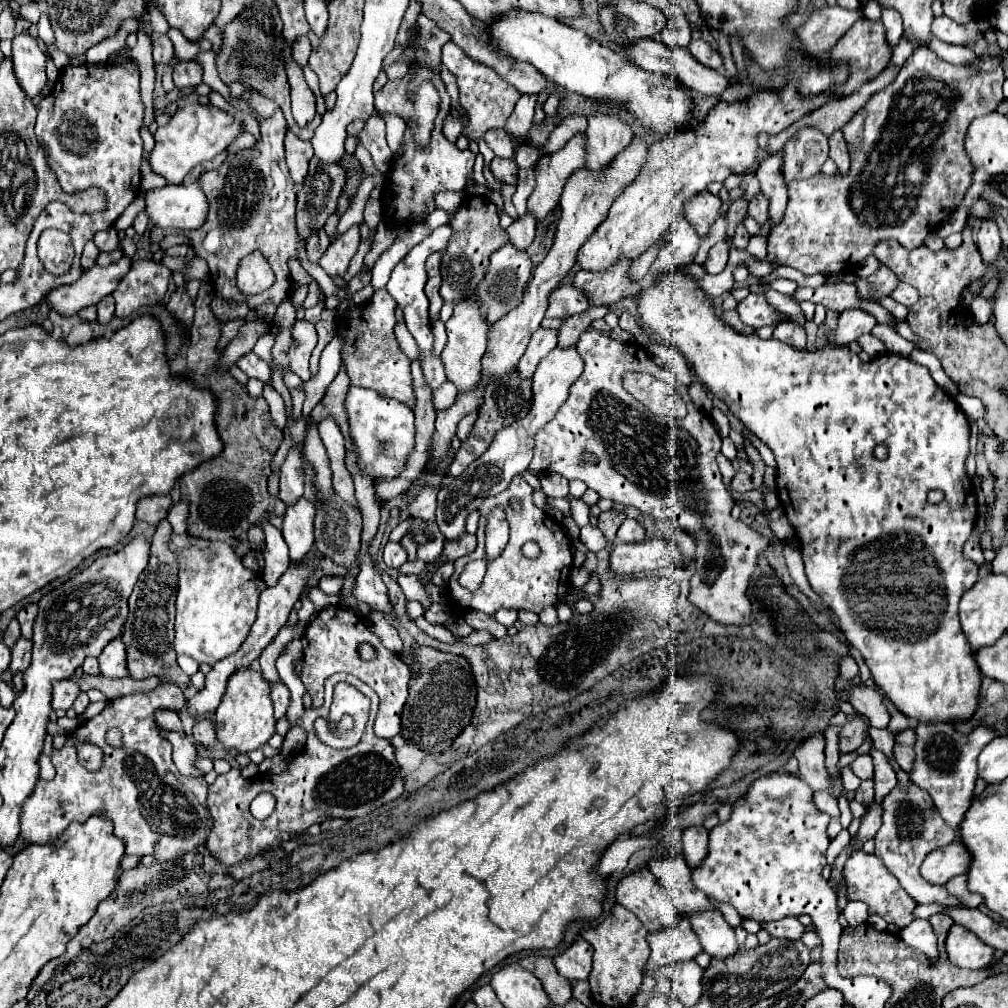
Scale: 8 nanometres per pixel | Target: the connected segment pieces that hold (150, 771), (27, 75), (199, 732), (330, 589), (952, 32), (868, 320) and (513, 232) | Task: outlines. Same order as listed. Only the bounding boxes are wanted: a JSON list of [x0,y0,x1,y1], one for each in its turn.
[[21,682,213,862],[13,34,49,98],[193,720,215,748],[318,576,345,594],[931,16,983,46],[831,308,876,346],[507,212,537,248]]

